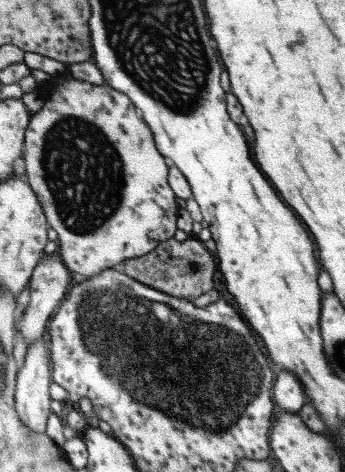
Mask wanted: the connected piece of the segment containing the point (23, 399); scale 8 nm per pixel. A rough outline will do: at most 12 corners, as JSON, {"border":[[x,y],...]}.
{"border":[[36,338],[16,372],[17,418],[43,433],[52,362]]}

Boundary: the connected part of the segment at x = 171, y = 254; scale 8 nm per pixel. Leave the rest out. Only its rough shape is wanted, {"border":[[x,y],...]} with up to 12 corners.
{"border":[[173,237],[123,261],[123,273],[193,300],[213,288],[216,261],[196,237]]}

